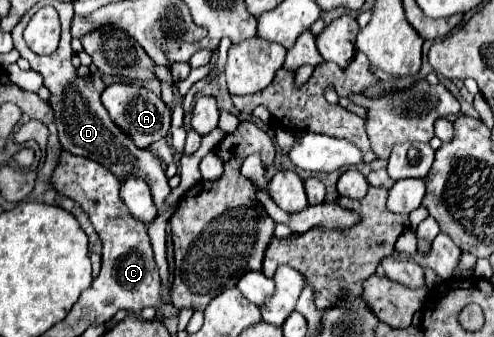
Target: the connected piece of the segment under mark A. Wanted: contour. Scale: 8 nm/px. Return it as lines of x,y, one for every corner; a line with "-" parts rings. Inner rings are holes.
114,83
104,89
102,105
108,109
112,121
116,121
116,125
132,137
132,141
138,149
150,147
158,139
166,137
170,131
170,117
172,117
170,107
158,95
148,91
146,87
132,85
132,83

